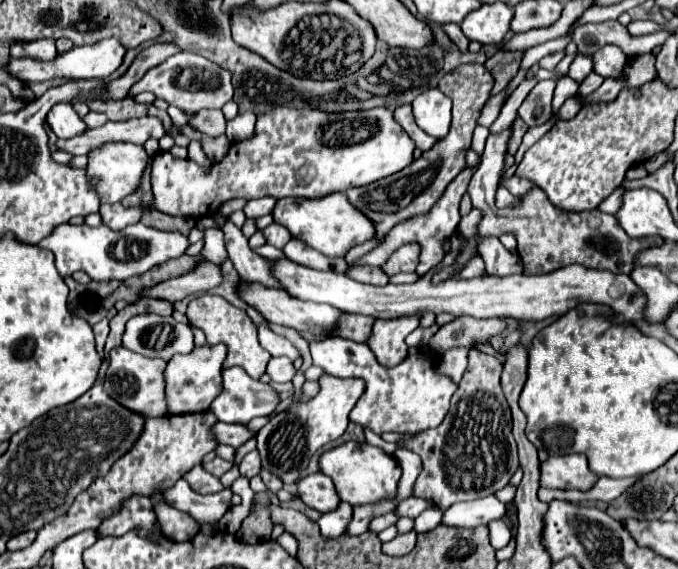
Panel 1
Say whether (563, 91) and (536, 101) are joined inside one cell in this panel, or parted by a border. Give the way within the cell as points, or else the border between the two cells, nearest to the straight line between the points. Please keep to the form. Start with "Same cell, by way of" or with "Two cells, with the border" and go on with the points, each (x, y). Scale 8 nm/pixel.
Two cells, with the border (554, 115), (552, 101), (554, 99), (554, 91), (556, 89), (557, 81)

